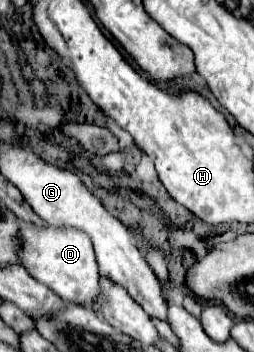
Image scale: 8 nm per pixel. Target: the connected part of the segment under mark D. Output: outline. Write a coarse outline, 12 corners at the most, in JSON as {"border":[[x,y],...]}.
{"border":[[26,223],[20,259],[62,301],[102,295],[84,233]]}

